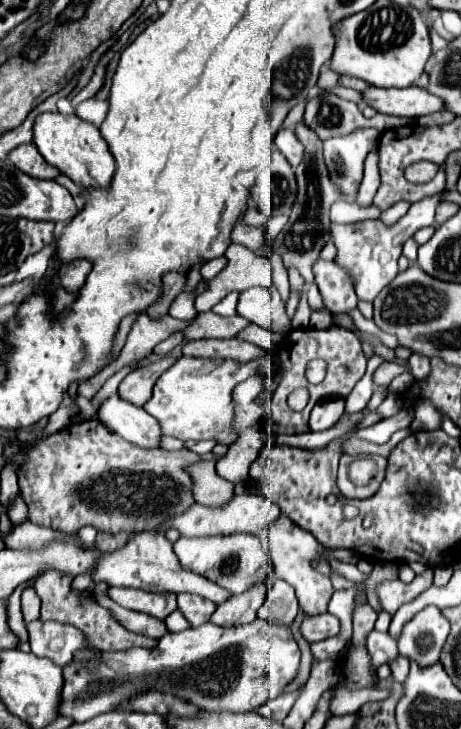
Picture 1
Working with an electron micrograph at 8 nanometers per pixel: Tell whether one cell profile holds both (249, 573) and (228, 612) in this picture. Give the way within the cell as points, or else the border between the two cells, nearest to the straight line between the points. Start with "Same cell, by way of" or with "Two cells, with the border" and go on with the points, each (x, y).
Two cells, with the border (232, 596), (246, 593), (250, 588), (253, 588), (255, 585), (258, 585), (259, 583), (266, 584), (269, 587)

